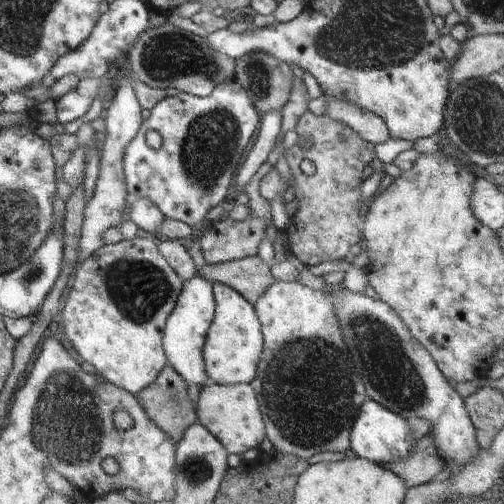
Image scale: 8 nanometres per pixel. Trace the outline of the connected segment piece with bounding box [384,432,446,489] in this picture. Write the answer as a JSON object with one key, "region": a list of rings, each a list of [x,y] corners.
{"region":[[[430,432],[416,441],[406,460],[384,464],[384,468],[394,472],[408,489],[433,480],[446,469],[446,464],[444,464],[444,458],[438,454],[438,448],[434,446],[432,432]]]}

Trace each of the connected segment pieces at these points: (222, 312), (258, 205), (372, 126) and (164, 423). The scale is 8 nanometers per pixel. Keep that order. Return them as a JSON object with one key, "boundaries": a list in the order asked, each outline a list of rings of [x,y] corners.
{"boundaries":[[[[212,284],[212,289],[215,300],[214,319],[203,347],[206,374],[210,376],[206,385],[251,384],[263,350],[261,325],[254,305],[226,284]]],[[[268,162],[262,164],[262,166],[258,168],[256,174],[252,176],[250,182],[246,184],[246,188],[244,188],[244,193],[250,200],[248,208],[251,210],[251,216],[249,218],[238,222],[224,217],[218,221],[212,222],[212,224],[201,233],[201,237],[199,238],[200,249],[202,250],[206,264],[220,264],[220,262],[254,257],[258,254],[259,244],[267,233],[266,228],[268,224],[273,221],[270,201],[265,200],[260,195],[259,183],[272,168],[273,167],[268,164]]],[[[326,94],[319,97],[326,103],[326,116],[350,126],[360,139],[373,144],[383,144],[389,140],[390,134],[382,118],[372,112],[359,108],[356,104],[340,100],[340,98],[330,98]]],[[[167,363],[166,367],[162,368],[157,380],[136,396],[142,409],[149,414],[149,417],[158,428],[162,428],[162,432],[166,432],[166,436],[170,436],[170,440],[174,440],[174,444],[180,443],[186,428],[189,428],[190,424],[199,422],[196,408],[190,400],[188,389],[189,386],[186,382],[184,382],[184,380],[174,372],[174,368],[171,368],[170,364]]]]}

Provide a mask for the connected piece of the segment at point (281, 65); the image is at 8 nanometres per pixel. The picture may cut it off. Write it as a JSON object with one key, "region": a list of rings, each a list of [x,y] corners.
{"region":[[[252,52],[234,59],[236,79],[261,115],[270,110],[282,111],[290,99],[293,71],[286,62],[266,52]]]}

